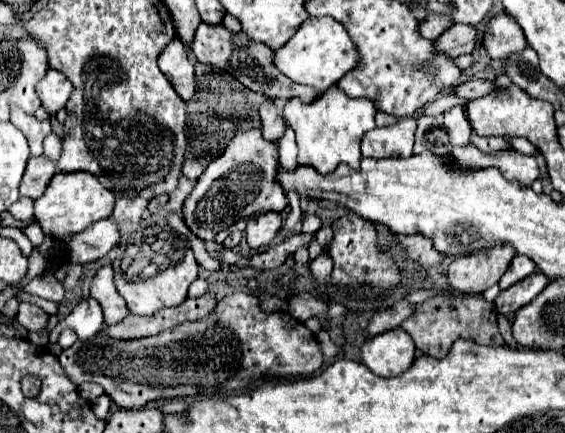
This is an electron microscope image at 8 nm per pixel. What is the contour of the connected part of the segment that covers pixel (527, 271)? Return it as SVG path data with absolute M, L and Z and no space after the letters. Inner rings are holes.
M516 254L516 256L512 258L512 262L510 262L510 266L508 266L508 270L506 270L506 274L504 274L502 280L498 282L500 290L508 290L512 284L516 284L516 282L520 282L522 278L530 276L534 270L536 270L536 266L534 266L534 262L532 262L528 256Z

